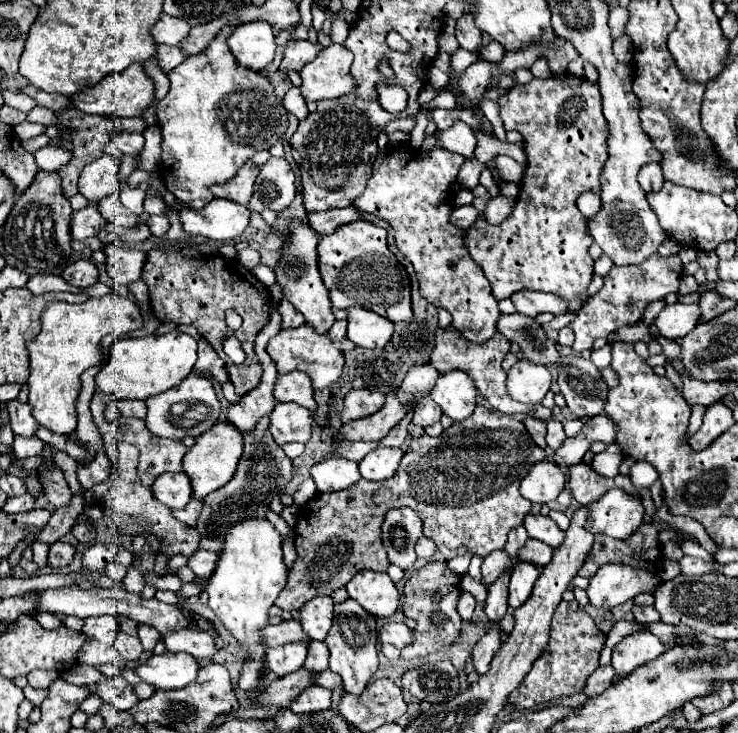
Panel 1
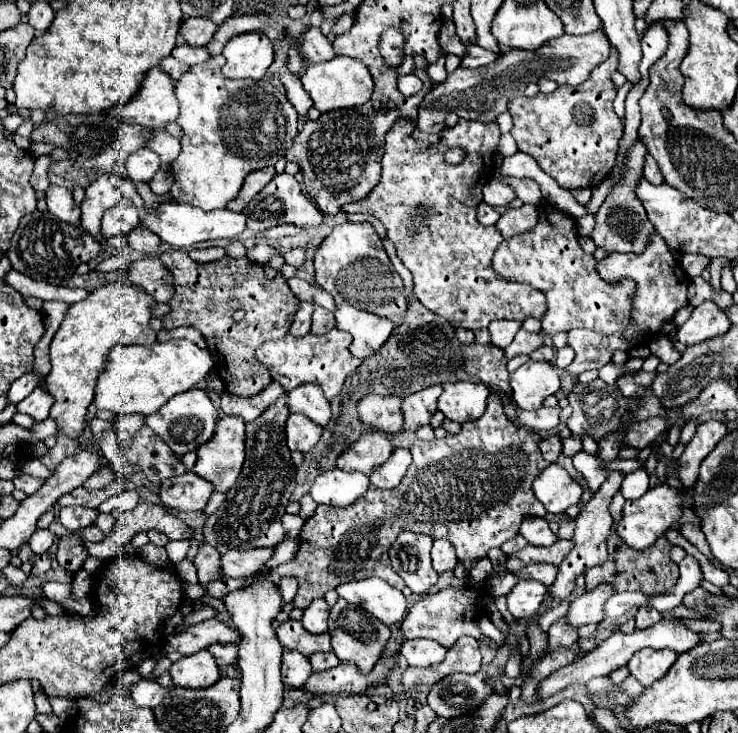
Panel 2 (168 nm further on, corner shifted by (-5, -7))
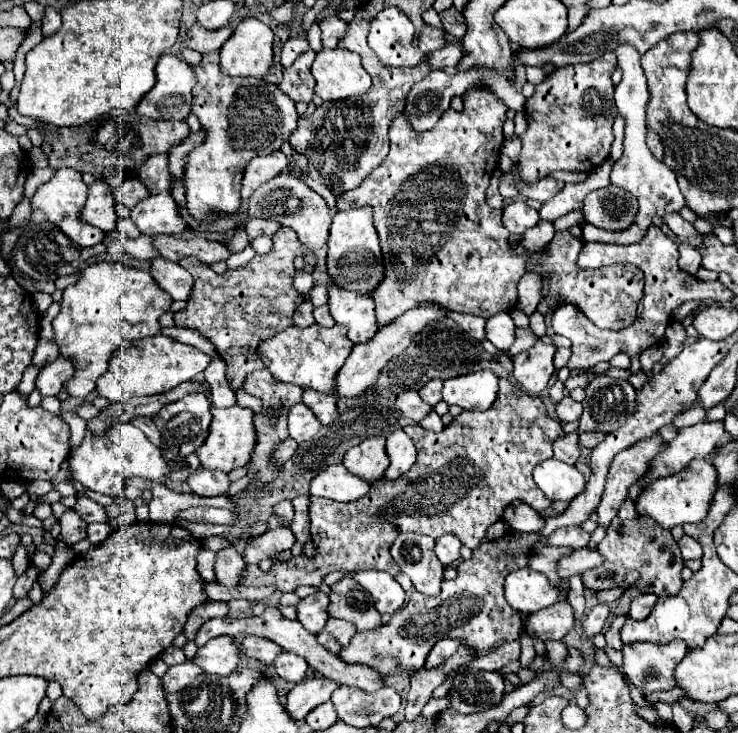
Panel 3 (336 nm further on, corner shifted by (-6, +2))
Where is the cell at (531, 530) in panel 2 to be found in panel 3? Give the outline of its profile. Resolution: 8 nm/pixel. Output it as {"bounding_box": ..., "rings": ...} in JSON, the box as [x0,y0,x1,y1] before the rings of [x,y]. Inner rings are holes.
{"bounding_box":[502,500,544,532],"rings":[[[520,500],[508,504],[508,508],[504,508],[502,516],[504,516],[504,522],[518,532],[538,532],[544,526],[542,516]]]}

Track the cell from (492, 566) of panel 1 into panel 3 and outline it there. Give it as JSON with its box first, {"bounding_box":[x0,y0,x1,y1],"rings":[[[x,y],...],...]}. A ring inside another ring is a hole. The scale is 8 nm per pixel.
{"bounding_box":[558,548,604,578],"rings":[[[580,548],[568,556],[564,556],[558,564],[558,576],[560,578],[570,578],[574,574],[584,574],[586,570],[592,570],[596,566],[600,566],[604,562],[604,558],[600,556],[598,550],[592,548]]]}

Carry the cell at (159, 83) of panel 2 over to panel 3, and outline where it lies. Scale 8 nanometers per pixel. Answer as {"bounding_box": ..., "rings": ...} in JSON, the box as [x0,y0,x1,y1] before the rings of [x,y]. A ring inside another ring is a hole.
{"bounding_box":[138,54,196,120],"rings":[[[162,54],[156,66],[156,86],[144,96],[138,104],[138,116],[146,116],[152,120],[184,120],[192,110],[192,88],[196,84],[196,74],[192,66],[180,60],[176,54]]]}

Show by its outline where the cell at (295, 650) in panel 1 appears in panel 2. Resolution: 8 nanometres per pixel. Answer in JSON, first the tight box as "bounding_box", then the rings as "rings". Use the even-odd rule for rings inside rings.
{"bounding_box":[281,651,311,689],"rings":[[[285,651],[283,653],[283,665],[281,665],[281,675],[283,675],[283,683],[295,689],[301,689],[305,685],[305,681],[311,675],[311,663],[309,657],[295,653],[295,651]]]}

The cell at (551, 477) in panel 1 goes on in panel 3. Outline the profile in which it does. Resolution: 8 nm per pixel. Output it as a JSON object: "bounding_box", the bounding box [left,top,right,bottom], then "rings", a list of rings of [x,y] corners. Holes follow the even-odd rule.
{"bounding_box":[534,460,584,502],"rings":[[[544,460],[534,468],[536,486],[550,498],[570,502],[580,492],[584,492],[584,476],[574,468],[560,460]]]}

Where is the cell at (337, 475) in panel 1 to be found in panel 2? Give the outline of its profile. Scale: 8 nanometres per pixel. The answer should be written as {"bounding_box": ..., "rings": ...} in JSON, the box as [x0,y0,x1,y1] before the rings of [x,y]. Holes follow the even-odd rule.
{"bounding_box":[311,469,369,505],"rings":[[[331,469],[321,473],[313,487],[311,497],[317,503],[327,505],[351,505],[351,501],[363,497],[363,493],[369,489],[369,477],[359,471],[343,471],[343,469]]]}

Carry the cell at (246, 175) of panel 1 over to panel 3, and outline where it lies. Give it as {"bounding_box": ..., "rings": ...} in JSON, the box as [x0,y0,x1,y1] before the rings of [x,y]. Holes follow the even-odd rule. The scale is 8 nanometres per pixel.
{"bounding_box":[242,150,288,198],"rings":[[[278,150],[272,152],[268,156],[260,156],[248,162],[248,166],[244,168],[244,178],[242,178],[242,198],[250,198],[250,194],[262,186],[264,182],[272,180],[274,176],[278,176],[280,172],[284,172],[288,168],[288,158]]]}

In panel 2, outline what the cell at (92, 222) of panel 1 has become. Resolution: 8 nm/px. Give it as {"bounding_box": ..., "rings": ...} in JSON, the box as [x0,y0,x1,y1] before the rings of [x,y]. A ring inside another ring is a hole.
{"bounding_box":[101,197,139,239],"rings":[[[123,197],[115,207],[105,211],[101,219],[101,237],[111,239],[119,233],[129,233],[135,225],[139,225],[139,213],[131,201]]]}

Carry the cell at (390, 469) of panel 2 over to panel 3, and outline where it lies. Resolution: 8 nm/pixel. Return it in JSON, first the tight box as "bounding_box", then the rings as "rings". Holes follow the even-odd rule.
{"bounding_box":[384,430,416,480],"rings":[[[396,430],[386,440],[386,454],[390,458],[390,466],[384,474],[388,480],[396,480],[406,474],[416,462],[416,446],[412,438],[404,430]]]}

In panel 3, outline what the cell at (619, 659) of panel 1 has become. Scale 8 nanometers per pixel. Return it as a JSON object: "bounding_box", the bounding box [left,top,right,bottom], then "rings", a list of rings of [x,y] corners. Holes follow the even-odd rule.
{"bounding_box":[622,640,688,696],"rings":[[[674,640],[674,642],[664,644],[664,646],[662,644],[652,644],[652,642],[624,644],[624,648],[622,648],[622,654],[624,654],[622,672],[630,680],[630,684],[634,684],[638,688],[638,692],[642,696],[672,690],[672,688],[678,686],[678,682],[674,678],[674,668],[682,662],[686,652],[688,652],[688,646],[684,644],[684,640]]]}

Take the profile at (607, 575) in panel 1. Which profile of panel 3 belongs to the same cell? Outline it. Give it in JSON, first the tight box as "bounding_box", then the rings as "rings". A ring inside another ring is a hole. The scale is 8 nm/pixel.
{"bounding_box":[522,602,574,642],"rings":[[[556,602],[554,606],[528,614],[522,624],[522,634],[548,642],[548,640],[560,640],[572,628],[574,628],[572,606],[568,602]]]}

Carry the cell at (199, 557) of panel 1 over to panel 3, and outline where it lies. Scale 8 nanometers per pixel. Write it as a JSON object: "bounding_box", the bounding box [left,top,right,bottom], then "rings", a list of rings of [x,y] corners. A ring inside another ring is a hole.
{"bounding_box":[244,528,296,564],"rings":[[[290,528],[268,530],[256,538],[252,538],[244,548],[244,558],[248,564],[258,564],[260,560],[272,560],[280,552],[290,550],[296,544],[296,538]]]}

